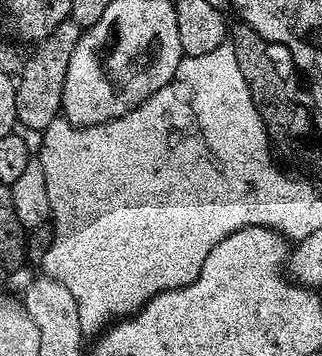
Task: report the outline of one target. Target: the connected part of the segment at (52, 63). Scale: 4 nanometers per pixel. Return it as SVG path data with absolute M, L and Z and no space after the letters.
M71 19L58 23L58 27L54 27L54 31L50 31L50 35L46 35L38 42L33 48L36 50L29 57L27 54L26 60L20 68L16 83L16 94L18 95L18 115L16 120L23 128L25 125L28 129L42 131L46 127L50 127L50 123L54 123L56 117L61 116L62 91L66 83L66 67L70 67L70 55L74 55L74 47L78 43L81 32L81 25L74 23Z

